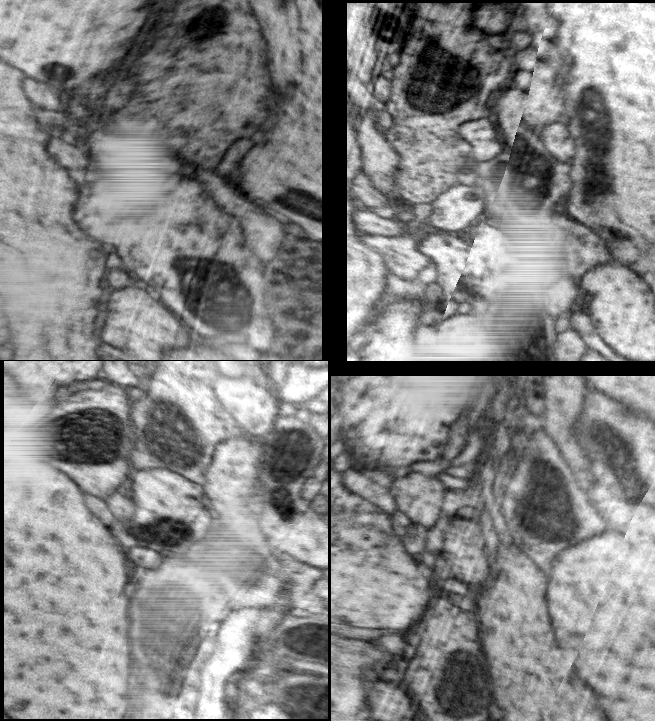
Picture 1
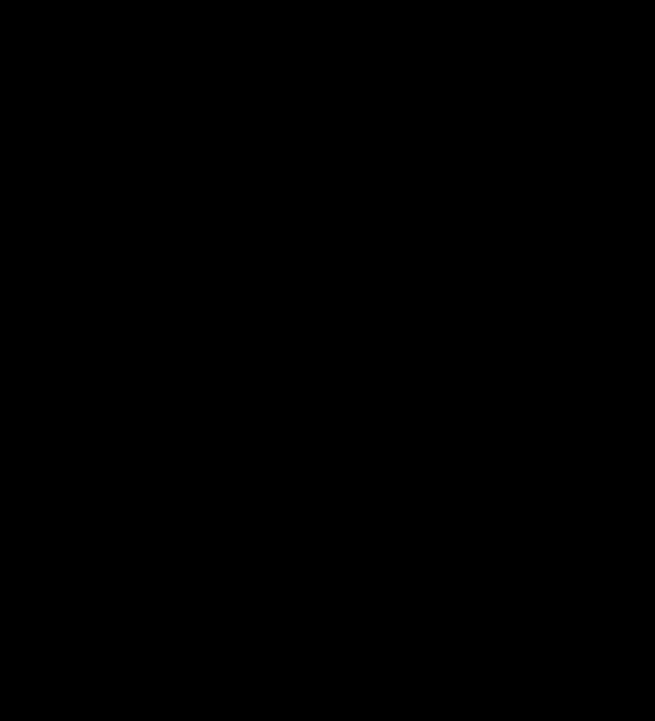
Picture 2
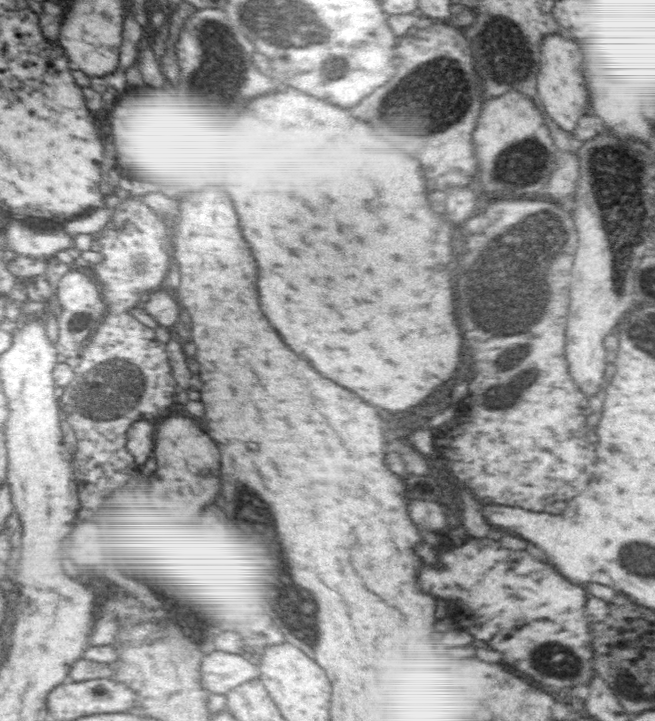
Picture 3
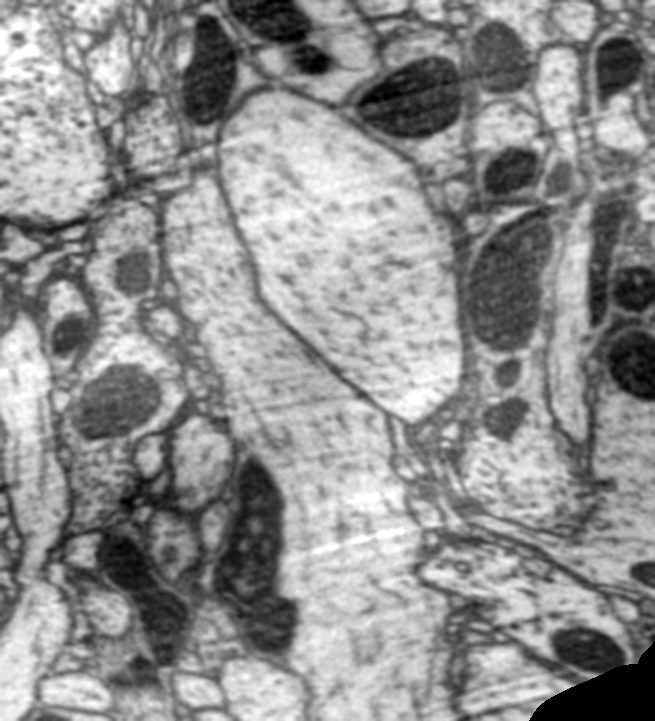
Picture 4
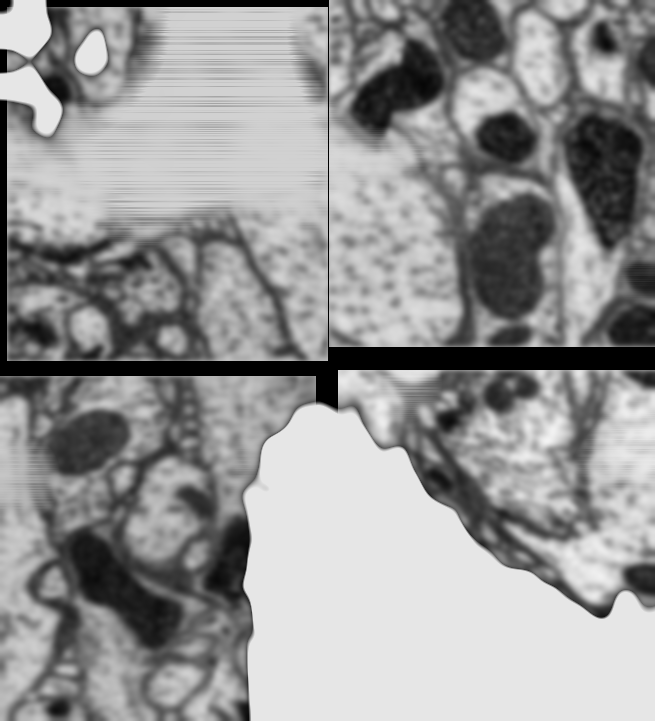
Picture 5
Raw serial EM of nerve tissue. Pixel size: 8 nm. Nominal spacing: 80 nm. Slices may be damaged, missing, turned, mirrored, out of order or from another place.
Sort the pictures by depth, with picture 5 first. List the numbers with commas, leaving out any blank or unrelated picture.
5, 3, 4, 1

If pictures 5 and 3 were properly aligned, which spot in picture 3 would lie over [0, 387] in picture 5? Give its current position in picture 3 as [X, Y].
[17, 334]

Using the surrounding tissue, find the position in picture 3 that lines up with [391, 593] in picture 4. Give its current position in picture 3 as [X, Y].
[383, 598]

